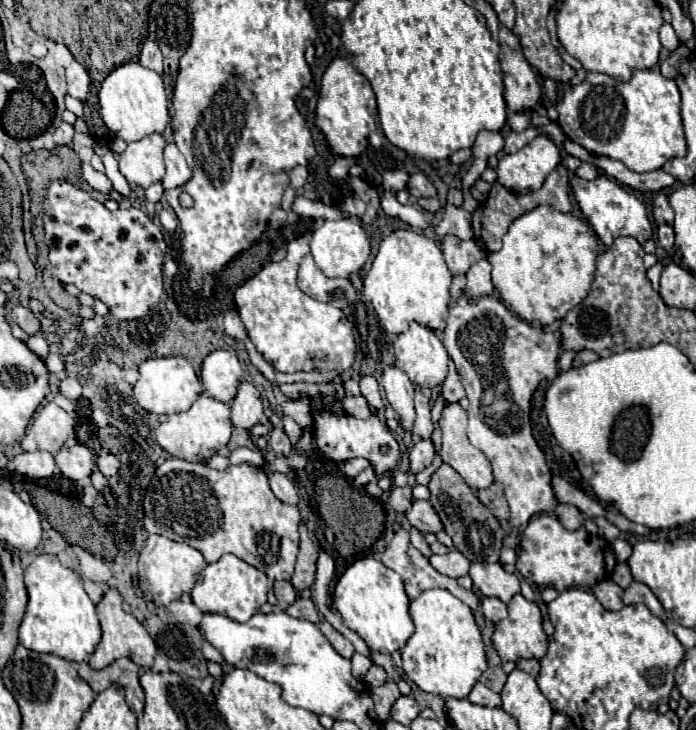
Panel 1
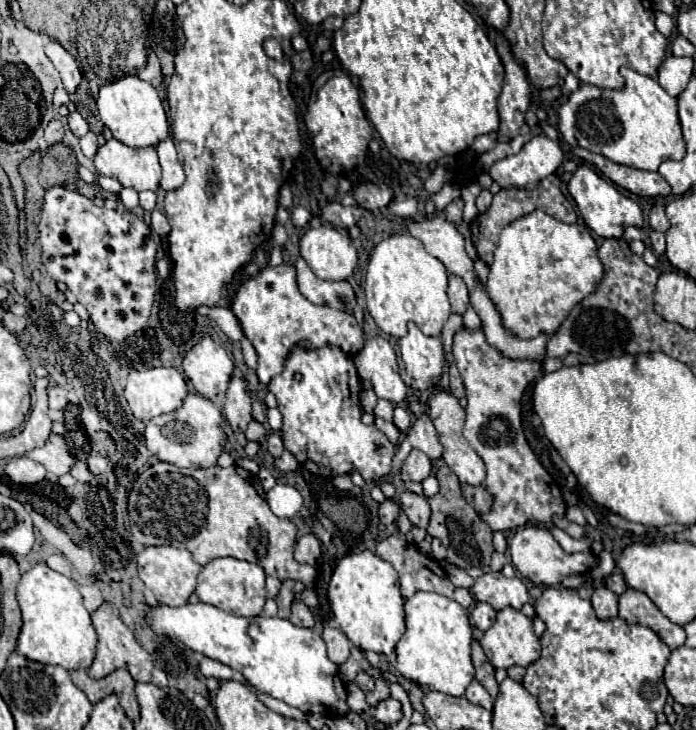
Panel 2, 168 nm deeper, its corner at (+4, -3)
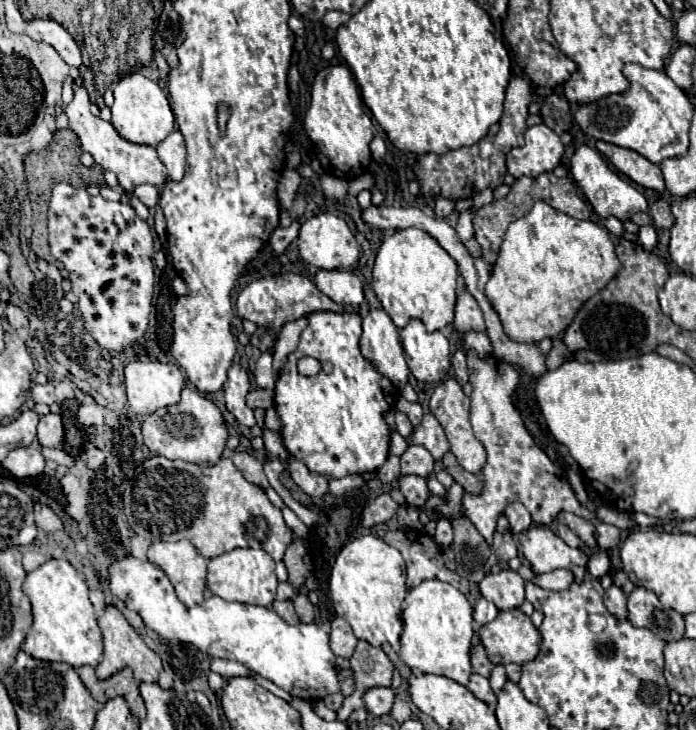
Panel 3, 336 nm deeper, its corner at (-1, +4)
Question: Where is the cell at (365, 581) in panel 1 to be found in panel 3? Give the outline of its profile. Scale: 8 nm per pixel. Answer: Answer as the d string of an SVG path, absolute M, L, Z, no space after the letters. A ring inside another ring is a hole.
M366 534L348 542L336 556L330 576L330 598L336 614L352 626L358 640L366 640L372 646L390 642L390 646L398 650L402 634L400 604L406 596L404 582L406 576L402 554L378 536Z

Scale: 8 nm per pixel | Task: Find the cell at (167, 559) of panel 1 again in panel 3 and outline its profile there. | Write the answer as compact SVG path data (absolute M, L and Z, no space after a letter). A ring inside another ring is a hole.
M154 542L148 550L148 560L168 574L180 602L186 606L202 604L208 560L198 554L192 542Z

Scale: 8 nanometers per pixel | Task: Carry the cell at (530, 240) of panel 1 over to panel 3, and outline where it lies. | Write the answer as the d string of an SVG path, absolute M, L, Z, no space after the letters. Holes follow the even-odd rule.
M536 202L532 210L510 224L500 246L498 260L486 282L486 298L498 312L504 332L516 342L540 342L544 338L560 336L580 310L580 306L598 294L618 272L620 260L614 252L614 242L608 230L590 220L576 220L564 212L554 210L546 202Z

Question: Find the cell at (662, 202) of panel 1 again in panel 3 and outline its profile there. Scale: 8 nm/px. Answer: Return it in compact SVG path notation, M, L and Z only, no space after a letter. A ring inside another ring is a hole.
M666 200L654 202L652 208L650 208L650 216L652 216L656 228L670 228L674 224L674 218L672 218L672 212L670 212L670 204Z

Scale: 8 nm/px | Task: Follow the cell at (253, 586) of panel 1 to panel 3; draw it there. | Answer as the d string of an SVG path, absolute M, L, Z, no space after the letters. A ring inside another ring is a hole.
M236 548L226 554L220 554L208 562L208 588L230 602L256 604L256 606L272 606L276 596L276 574L274 560L262 548Z

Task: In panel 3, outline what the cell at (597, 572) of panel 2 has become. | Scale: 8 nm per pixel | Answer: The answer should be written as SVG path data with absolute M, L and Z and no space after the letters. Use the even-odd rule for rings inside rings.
M594 552L588 562L588 572L592 574L592 578L602 578L604 574L608 574L608 570L610 570L610 558L606 556L606 552Z

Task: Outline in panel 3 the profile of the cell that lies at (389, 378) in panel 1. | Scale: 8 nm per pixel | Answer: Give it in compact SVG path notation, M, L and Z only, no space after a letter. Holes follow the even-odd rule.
M376 308L364 316L362 328L364 328L360 338L362 354L368 360L372 360L376 370L388 376L396 388L404 388L410 372L398 336L398 328L394 326L392 318L382 308Z

